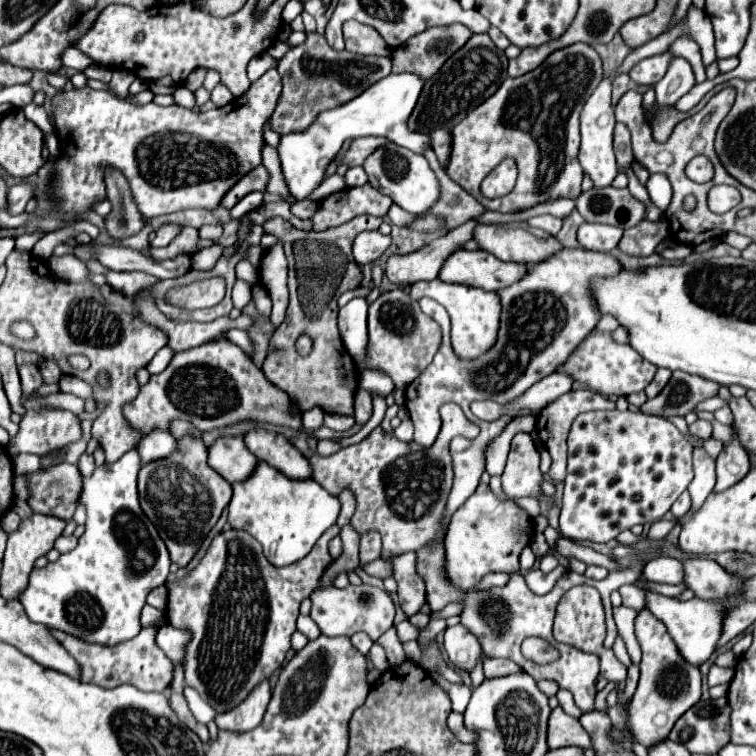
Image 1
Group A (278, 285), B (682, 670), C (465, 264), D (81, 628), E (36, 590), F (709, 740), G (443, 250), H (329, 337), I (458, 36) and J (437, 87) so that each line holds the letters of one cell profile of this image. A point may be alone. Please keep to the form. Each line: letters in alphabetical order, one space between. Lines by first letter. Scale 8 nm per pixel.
A
B
C
D E
F
G
H
I
J

